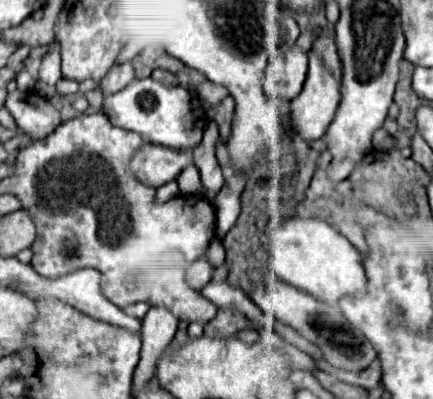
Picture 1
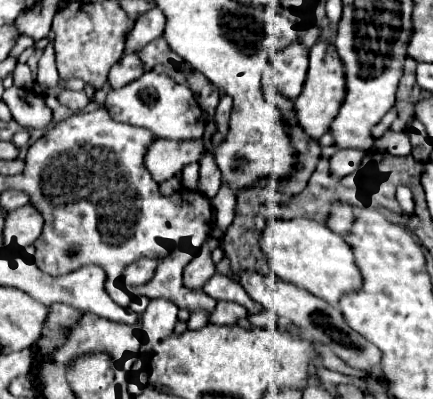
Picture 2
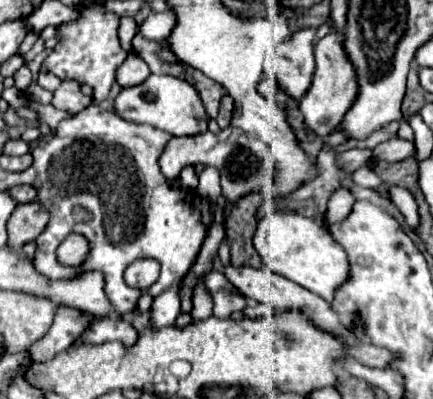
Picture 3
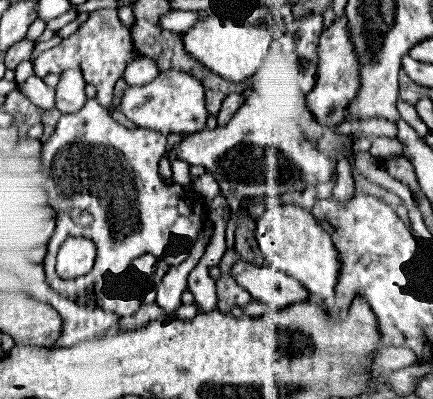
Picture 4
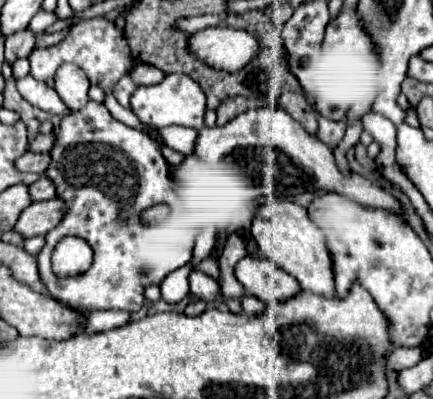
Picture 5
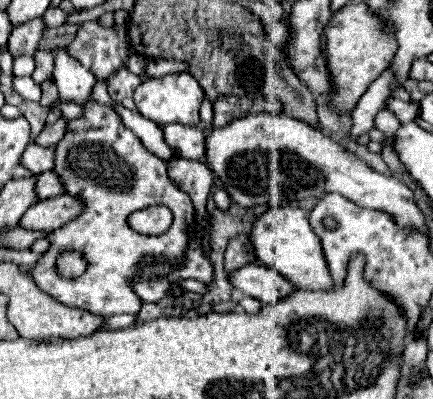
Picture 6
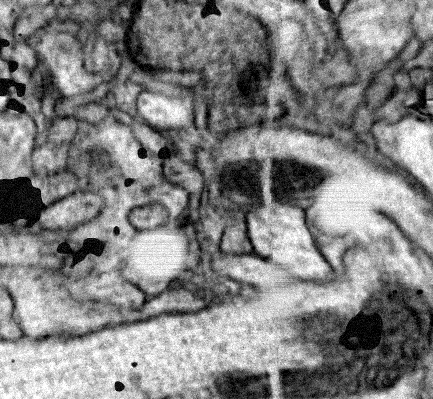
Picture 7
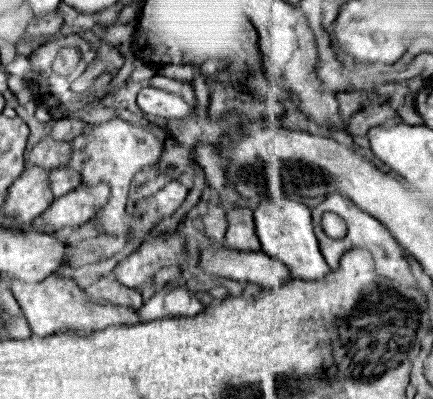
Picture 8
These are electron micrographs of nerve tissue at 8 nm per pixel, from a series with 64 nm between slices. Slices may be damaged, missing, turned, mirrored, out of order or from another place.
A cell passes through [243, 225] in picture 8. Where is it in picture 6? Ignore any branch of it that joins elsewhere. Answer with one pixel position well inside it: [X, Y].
[240, 254]

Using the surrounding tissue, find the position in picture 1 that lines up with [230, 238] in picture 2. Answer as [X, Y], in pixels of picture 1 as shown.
[231, 238]

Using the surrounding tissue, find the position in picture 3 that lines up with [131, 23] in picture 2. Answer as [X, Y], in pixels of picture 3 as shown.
[130, 26]

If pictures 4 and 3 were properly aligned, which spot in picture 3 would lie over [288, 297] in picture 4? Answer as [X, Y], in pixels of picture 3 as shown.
[284, 294]

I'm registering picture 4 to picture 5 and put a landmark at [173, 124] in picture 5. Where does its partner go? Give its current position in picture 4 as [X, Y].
[171, 124]

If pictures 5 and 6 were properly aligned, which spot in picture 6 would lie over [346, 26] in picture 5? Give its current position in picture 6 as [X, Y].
[345, 29]

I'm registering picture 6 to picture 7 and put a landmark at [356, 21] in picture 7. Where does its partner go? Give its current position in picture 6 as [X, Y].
[346, 30]

